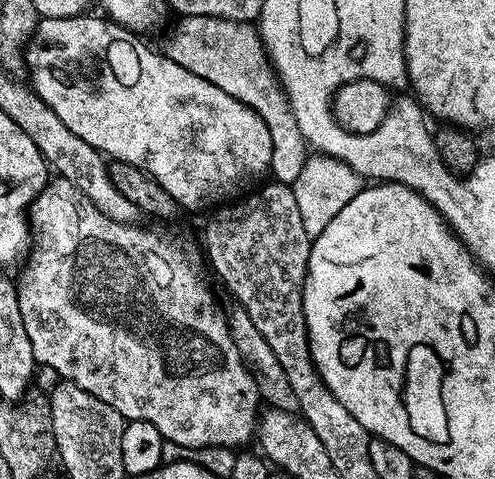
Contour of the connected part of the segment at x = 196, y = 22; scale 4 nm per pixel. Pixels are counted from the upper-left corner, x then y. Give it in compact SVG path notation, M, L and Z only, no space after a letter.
M181 16L174 26L169 41L163 47L164 55L169 56L183 70L207 78L219 90L227 90L231 98L243 102L267 126L271 134L271 166L269 172L278 184L292 186L299 178L307 159L307 145L299 134L299 126L291 114L289 100L281 88L276 71L268 54L261 33L252 23L244 20L224 20L214 16Z

